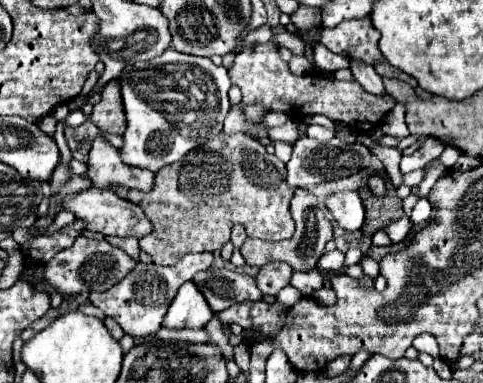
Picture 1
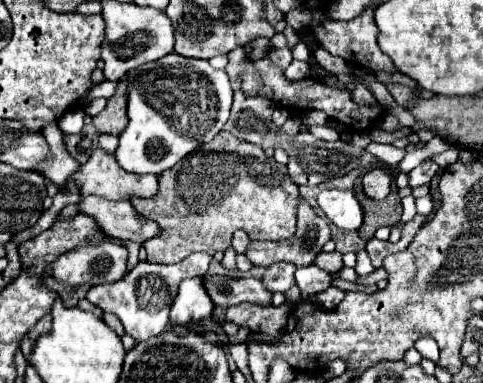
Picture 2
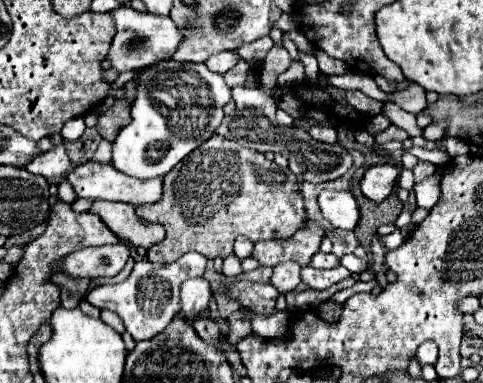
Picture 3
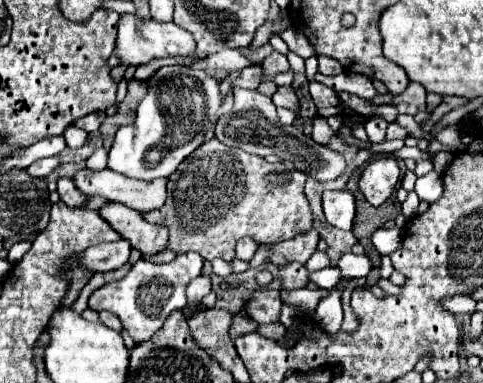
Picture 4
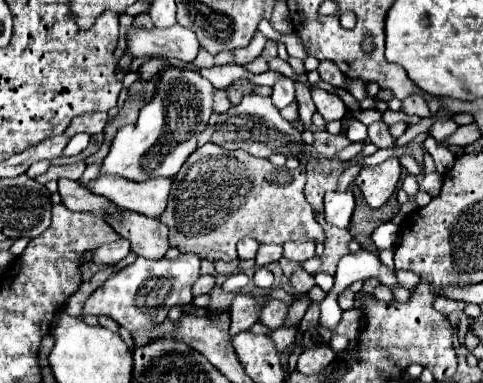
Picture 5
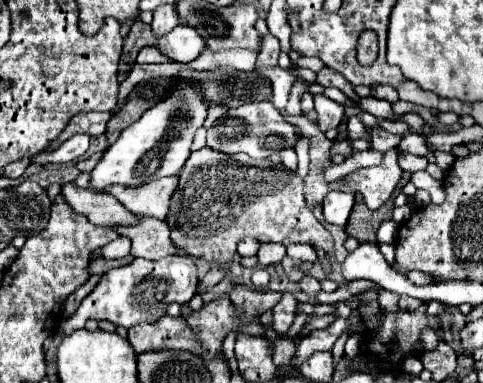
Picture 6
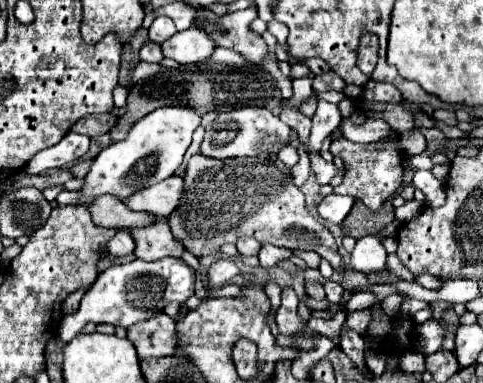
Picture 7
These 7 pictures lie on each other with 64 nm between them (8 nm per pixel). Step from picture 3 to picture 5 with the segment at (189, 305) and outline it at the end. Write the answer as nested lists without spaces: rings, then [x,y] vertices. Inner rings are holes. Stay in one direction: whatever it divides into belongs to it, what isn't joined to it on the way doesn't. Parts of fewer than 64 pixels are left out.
[[[200,276],[200,278],[194,282],[194,286],[192,286],[192,296],[196,298],[196,296],[200,296],[200,294],[208,294],[208,292],[212,290],[212,286],[214,286],[214,278],[212,278],[212,276]]]

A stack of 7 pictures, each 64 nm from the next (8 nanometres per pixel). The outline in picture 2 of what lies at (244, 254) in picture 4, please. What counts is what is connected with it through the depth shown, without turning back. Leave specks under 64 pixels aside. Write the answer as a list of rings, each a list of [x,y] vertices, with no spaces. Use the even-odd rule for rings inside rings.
[[[236,230],[236,232],[234,232],[234,238],[232,238],[232,248],[234,248],[238,254],[242,254],[242,252],[246,250],[248,242],[250,242],[250,238],[248,238],[248,234],[246,234],[244,230]]]

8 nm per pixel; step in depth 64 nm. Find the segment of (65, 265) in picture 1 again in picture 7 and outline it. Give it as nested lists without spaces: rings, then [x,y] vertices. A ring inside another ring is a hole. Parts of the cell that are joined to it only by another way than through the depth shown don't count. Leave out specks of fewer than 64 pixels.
[[[120,230],[110,242],[108,242],[108,254],[110,256],[128,256],[134,252],[134,240],[126,230]]]

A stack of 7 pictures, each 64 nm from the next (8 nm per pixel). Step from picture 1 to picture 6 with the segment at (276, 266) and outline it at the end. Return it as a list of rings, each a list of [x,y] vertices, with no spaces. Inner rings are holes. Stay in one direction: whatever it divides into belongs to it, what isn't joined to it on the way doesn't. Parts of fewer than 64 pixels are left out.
[[[304,276],[304,278],[298,282],[298,286],[300,286],[300,290],[306,292],[308,296],[316,296],[316,292],[320,292],[320,282],[318,282],[316,278],[312,278],[312,276]]]

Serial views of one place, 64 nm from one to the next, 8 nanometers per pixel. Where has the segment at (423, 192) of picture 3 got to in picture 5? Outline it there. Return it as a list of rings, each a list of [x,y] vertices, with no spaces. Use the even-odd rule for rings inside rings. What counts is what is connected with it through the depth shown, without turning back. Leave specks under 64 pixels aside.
[[[438,172],[424,174],[424,178],[418,182],[418,188],[420,188],[420,192],[426,192],[426,194],[430,194],[434,198],[442,190],[442,176]]]

